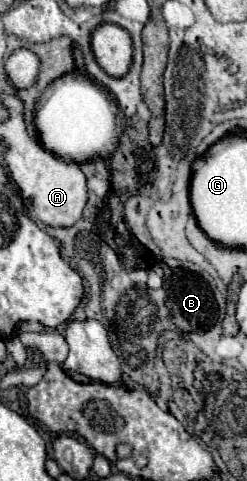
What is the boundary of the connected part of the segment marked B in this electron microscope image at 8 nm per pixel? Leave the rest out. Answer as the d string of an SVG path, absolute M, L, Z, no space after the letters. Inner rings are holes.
M176 268L166 278L164 288L168 292L166 306L170 316L182 332L196 332L216 324L218 306L208 282L200 274Z

